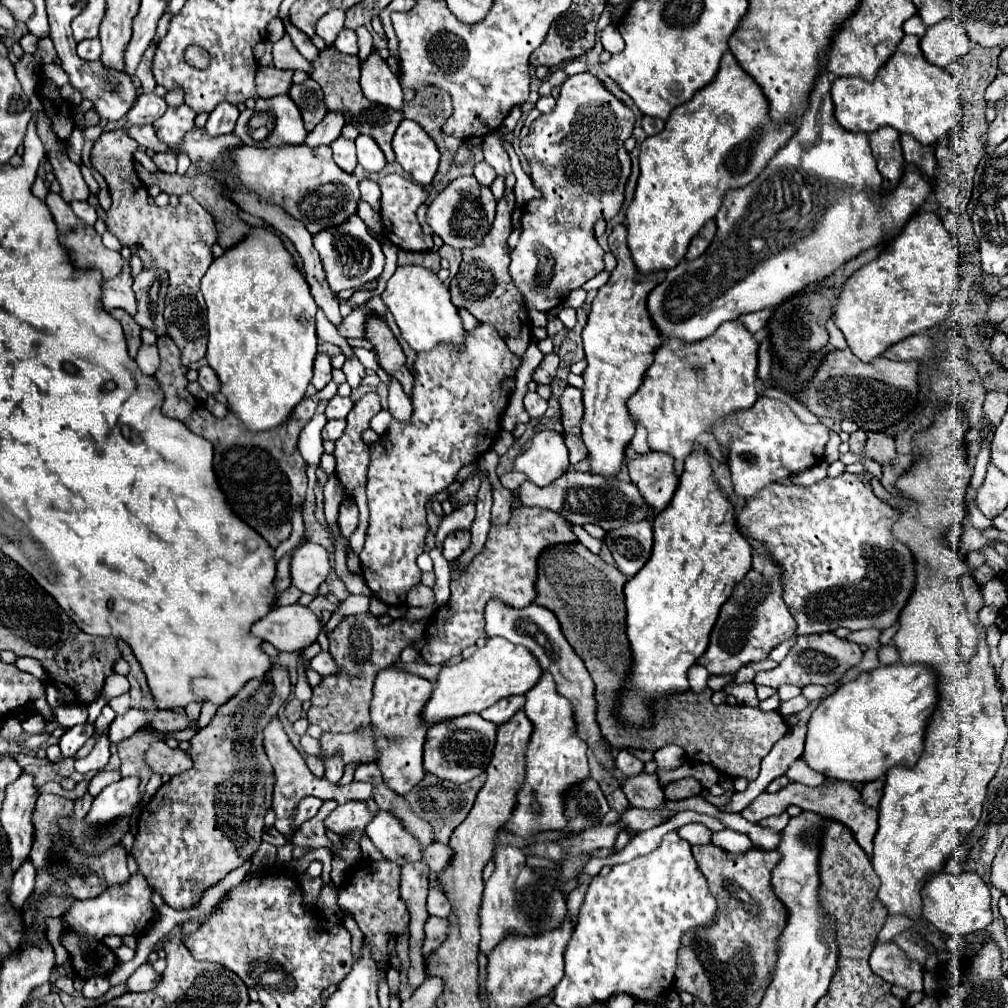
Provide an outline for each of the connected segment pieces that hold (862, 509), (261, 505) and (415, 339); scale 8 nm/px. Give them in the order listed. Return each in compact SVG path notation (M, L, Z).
M870 475L826 477L816 485L768 485L756 501L750 501L738 515L742 533L768 545L772 557L784 569L784 599L798 623L798 635L826 633L838 627L856 629L886 629L906 607L916 585L916 559L910 547L892 535L900 513L880 501L870 487Z
M160 337L158 339L158 349L160 349L160 367L154 373L154 379L158 387L164 391L164 405L162 413L166 417L182 421L192 433L208 439L214 445L214 473L218 479L218 485L222 493L226 495L226 501L230 509L256 533L260 533L272 549L280 545L282 541L288 539L292 531L292 515L296 509L304 507L306 499L306 467L308 463L298 451L298 437L304 425L312 419L314 409L318 401L332 399L336 395L338 385L328 383L322 391L318 391L314 397L306 397L294 411L288 421L276 429L264 431L264 433L248 433L228 413L224 419L216 419L202 401L192 397L186 391L186 369L180 365L180 351L176 349L174 341L170 337Z
M404 265L398 267L396 273L388 279L388 285L382 293L382 301L392 311L396 325L404 341L416 351L432 351L442 343L456 345L458 353L466 349L466 329L458 315L458 309L450 301L448 287L436 277L436 273L420 267L420 265Z

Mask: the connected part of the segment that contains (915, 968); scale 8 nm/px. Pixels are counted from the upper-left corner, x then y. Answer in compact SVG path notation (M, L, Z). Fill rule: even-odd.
M876 943L870 955L870 967L890 985L900 985L908 991L922 991L922 967L910 961L896 943Z

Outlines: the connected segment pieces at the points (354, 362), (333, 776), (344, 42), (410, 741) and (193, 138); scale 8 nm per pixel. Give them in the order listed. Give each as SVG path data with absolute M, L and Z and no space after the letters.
M356 357L346 359L346 363L344 363L342 371L344 371L344 375L346 375L346 383L348 383L352 389L356 389L356 387L360 385L360 381L366 377L364 365L362 365Z
M336 757L324 761L324 767L326 767L326 775L324 777L330 783L338 783L342 779L342 775L344 775L344 763L340 763Z
M342 29L334 41L334 49L346 55L358 55L358 37L352 29Z
M390 665L376 675L374 697L370 703L370 723L378 731L378 767L386 779L386 783L398 793L408 793L420 779L424 777L422 767L422 745L426 737L426 727L420 721L420 713L424 703L432 693L432 683L416 673L410 673L402 667Z
M194 127L186 137L184 137L184 143L180 149L176 149L174 153L188 153L192 161L198 161L198 159L204 159L204 161L218 161L220 153L224 149L230 149L230 147L236 147L240 145L240 141L236 141L236 137L230 133L230 135L224 135L224 137L206 137L204 129L198 129Z

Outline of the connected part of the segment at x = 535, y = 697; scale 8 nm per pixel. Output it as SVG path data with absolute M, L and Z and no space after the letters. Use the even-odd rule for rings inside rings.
M542 671L540 681L526 693L524 711L528 719L534 723L534 733L526 751L526 781L522 791L518 793L518 805L506 823L512 833L532 835L538 831L556 831L564 829L564 809L560 809L560 793L572 785L572 781L580 781L580 777L588 777L588 761L586 761L586 741L582 741L576 733L574 705L562 697L556 689L552 673ZM536 789L536 797L540 797L540 805L544 805L544 813L536 815L528 809L528 793Z

